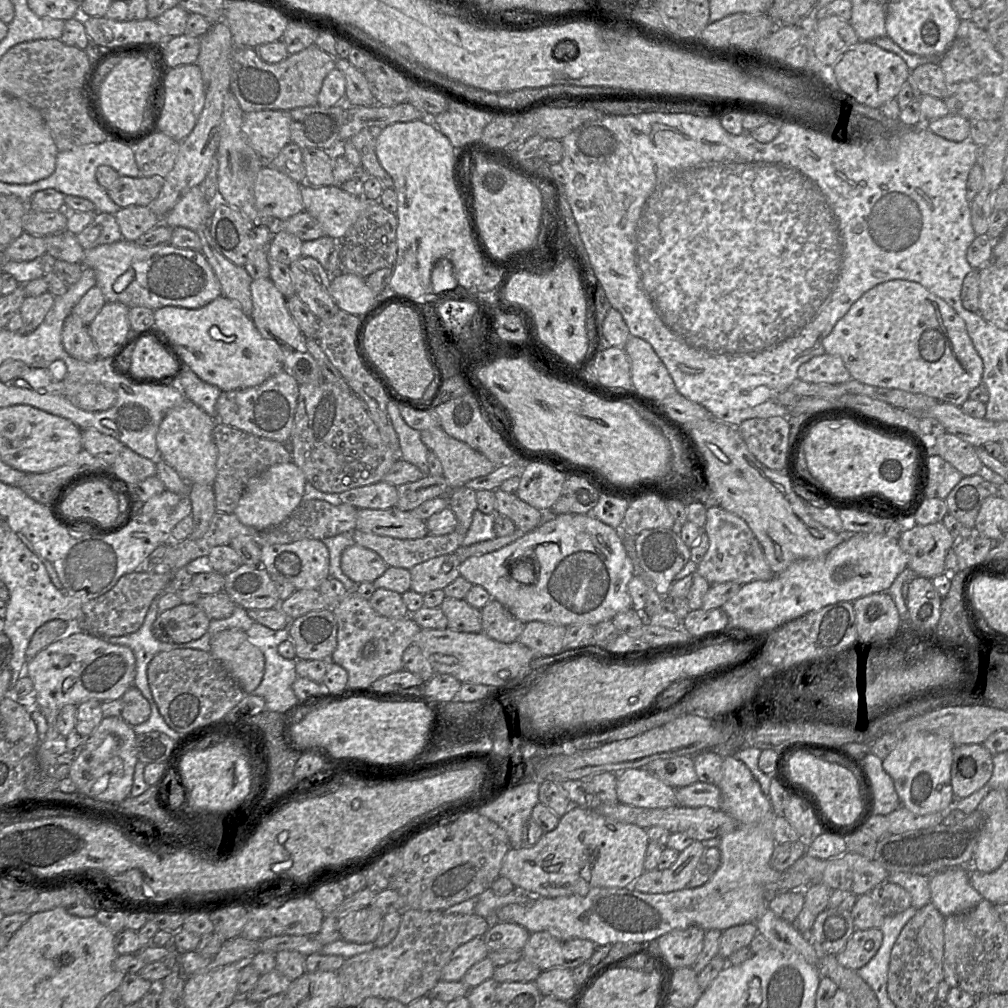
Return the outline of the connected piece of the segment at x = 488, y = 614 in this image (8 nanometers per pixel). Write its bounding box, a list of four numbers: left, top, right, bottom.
[480,599,526,643]

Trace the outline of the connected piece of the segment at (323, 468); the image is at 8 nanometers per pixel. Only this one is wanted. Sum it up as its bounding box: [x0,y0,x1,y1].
[290,380,396,494]

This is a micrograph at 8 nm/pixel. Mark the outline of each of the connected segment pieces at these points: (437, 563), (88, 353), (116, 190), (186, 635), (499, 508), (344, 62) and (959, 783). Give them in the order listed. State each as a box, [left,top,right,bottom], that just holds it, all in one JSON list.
[[409,553,461,595],[62,313,99,362],[106,176,163,208],[153,604,211,644],[496,489,546,533],[335,58,376,107],[951,744,993,799]]

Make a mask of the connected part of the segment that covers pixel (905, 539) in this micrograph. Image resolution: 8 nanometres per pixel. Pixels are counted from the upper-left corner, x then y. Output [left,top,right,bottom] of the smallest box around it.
[899,521,957,579]

